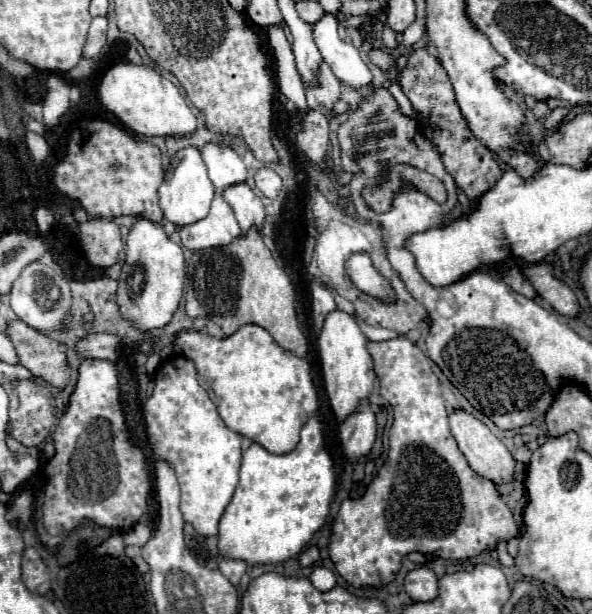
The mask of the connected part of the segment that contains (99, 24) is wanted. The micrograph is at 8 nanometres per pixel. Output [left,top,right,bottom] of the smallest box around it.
[83,16,107,60]

